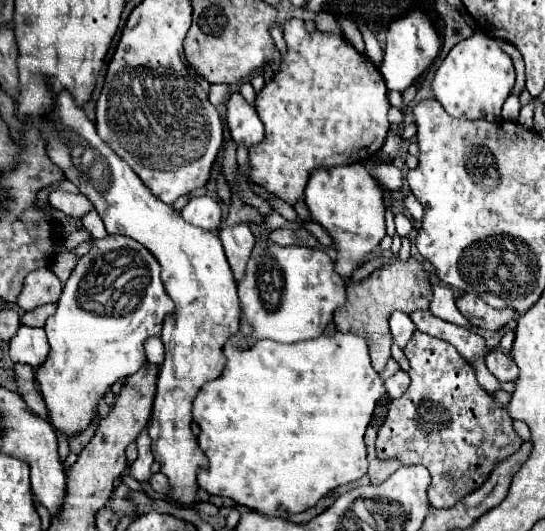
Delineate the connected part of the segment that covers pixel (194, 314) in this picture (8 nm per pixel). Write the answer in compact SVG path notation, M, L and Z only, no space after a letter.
M55 83L53 87L59 91L57 99L55 99L55 107L39 123L43 135L49 141L47 151L49 151L51 161L63 169L63 173L69 181L75 181L83 189L83 195L95 205L95 211L103 219L107 233L127 235L127 237L139 241L141 245L145 245L155 255L155 259L161 265L161 279L165 285L165 291L175 301L175 315L163 323L163 333L161 333L161 339L163 339L167 353L165 353L165 363L159 369L157 393L155 393L153 413L151 413L153 421L149 421L149 437L153 439L155 461L161 465L161 473L167 477L167 481L171 485L169 487L171 493L167 495L167 501L175 503L177 507L195 507L199 503L199 499L197 499L197 489L199 489L197 487L197 471L207 467L207 459L205 459L203 451L199 449L197 439L191 433L191 421L193 421L191 409L193 409L193 399L195 399L197 391L207 381L221 377L225 363L227 363L227 359L223 355L223 347L225 347L227 339L239 331L241 307L239 307L239 297L237 297L237 287L235 287L231 267L227 263L227 257L225 257L225 251L223 251L219 237L213 235L211 231L205 231L205 229L199 229L199 227L187 223L177 211L173 211L171 205L165 205L149 189L145 189L145 185L139 181L139 177L135 177L133 169L123 159L119 159L111 147L107 147L101 141L101 137L95 131L95 125L87 119L85 111L75 105L73 97L59 83Z

